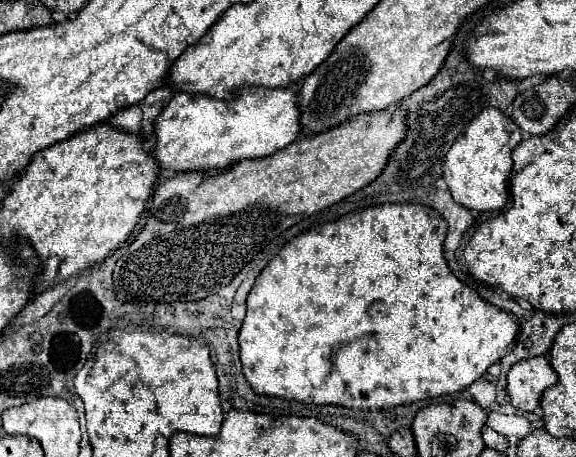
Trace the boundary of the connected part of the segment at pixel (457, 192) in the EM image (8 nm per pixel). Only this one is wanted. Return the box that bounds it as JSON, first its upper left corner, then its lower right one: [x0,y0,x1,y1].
[443,108,521,212]

